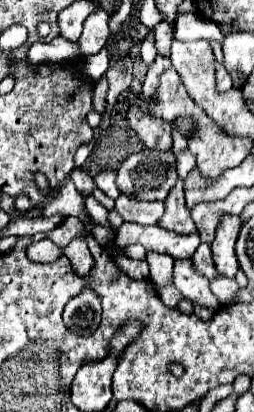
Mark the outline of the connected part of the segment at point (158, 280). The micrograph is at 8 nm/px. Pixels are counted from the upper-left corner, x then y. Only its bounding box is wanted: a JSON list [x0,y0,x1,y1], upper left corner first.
[146,252,173,288]

